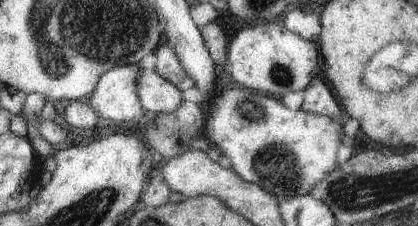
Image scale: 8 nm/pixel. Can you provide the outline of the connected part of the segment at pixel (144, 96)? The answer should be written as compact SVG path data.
M140 68L136 79L136 92L140 104L144 111L154 112L157 116L163 113L174 112L184 100L181 91L179 91L173 84L164 80L155 70L147 68Z

